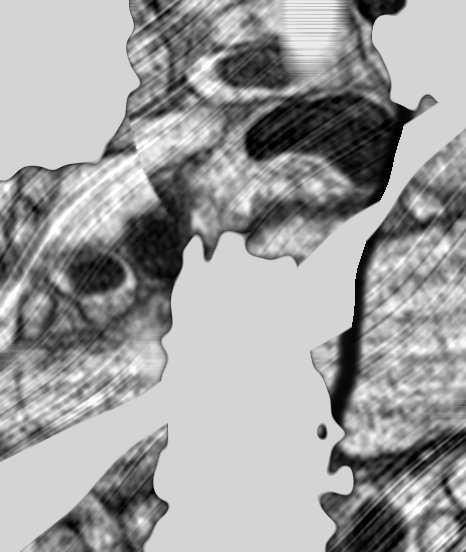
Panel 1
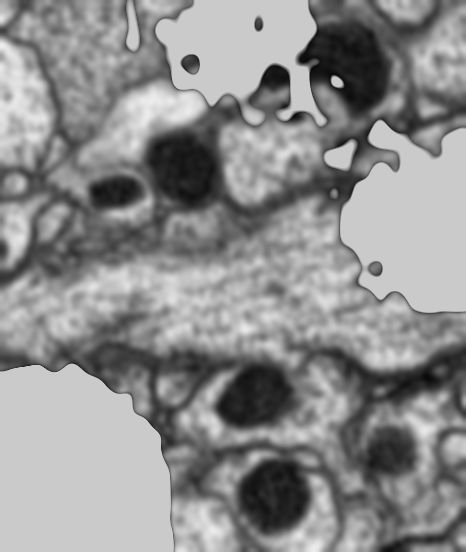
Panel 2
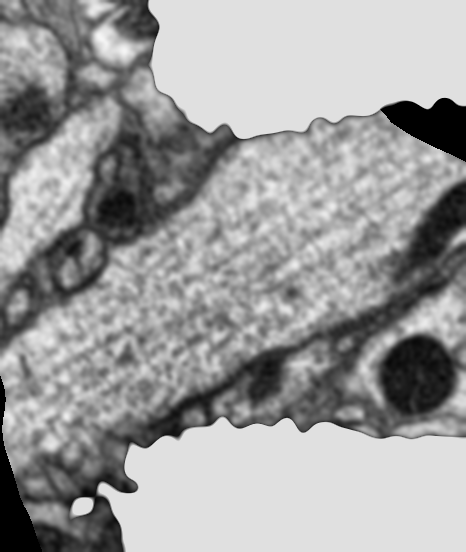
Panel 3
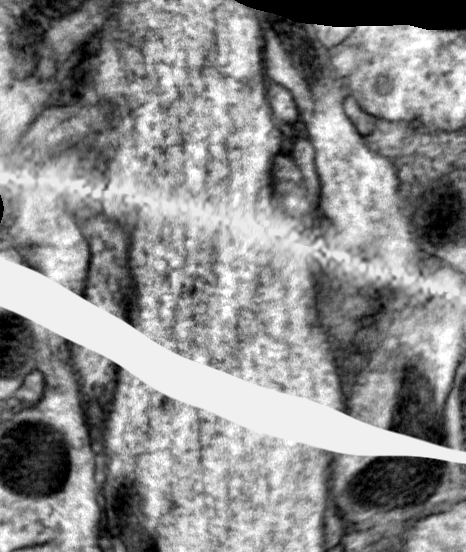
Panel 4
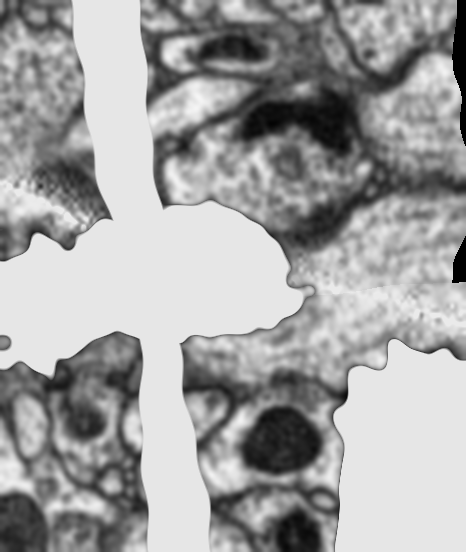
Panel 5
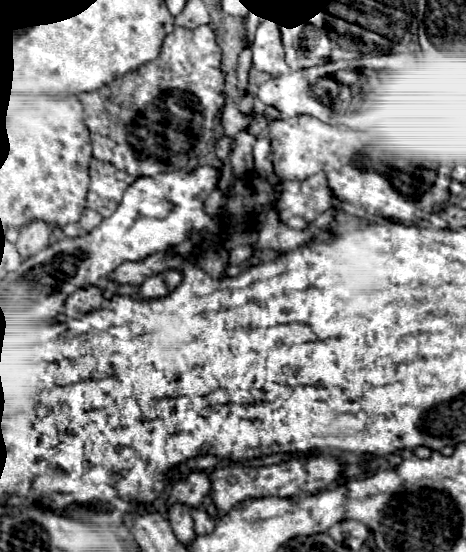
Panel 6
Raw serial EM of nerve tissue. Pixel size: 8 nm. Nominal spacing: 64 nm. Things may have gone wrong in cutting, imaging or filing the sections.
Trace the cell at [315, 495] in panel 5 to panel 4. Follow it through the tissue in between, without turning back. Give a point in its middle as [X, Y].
[31, 389]

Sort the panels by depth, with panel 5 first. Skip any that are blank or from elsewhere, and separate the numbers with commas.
5, 2, 1, 3, 4, 6

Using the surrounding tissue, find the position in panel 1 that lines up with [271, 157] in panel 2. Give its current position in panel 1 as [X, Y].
[236, 198]

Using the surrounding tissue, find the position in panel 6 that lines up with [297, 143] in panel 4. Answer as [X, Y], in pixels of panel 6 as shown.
[120, 281]

